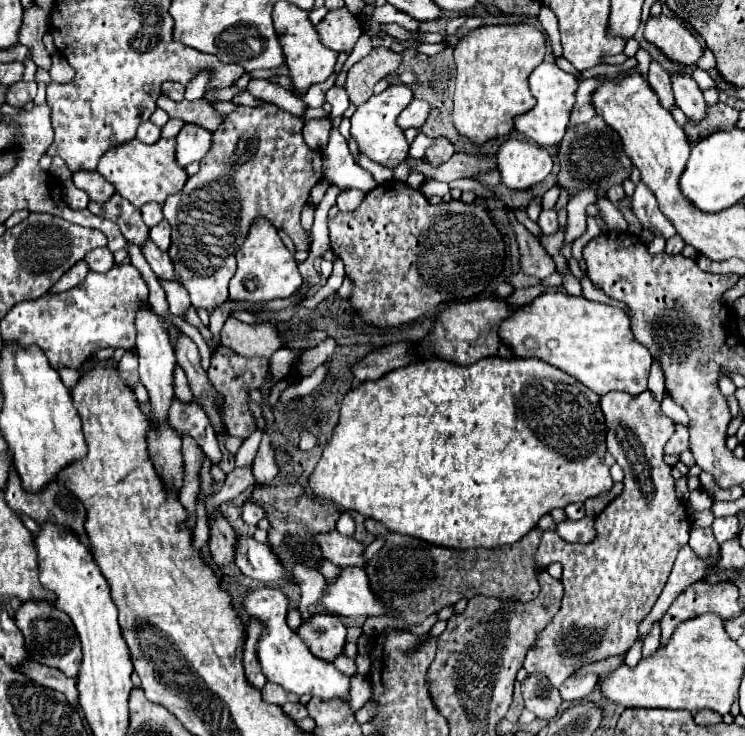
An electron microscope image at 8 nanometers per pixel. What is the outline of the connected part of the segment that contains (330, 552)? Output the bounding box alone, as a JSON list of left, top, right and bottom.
[314,532,366,566]

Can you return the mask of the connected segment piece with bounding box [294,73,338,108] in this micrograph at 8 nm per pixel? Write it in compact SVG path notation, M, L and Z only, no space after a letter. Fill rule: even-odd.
M332 73L332 76L330 76L326 82L316 84L314 88L306 90L306 94L298 94L298 92L294 92L294 96L300 98L300 100L302 100L306 106L310 106L310 108L320 108L320 106L324 104L324 94L326 94L326 90L336 82L336 76L338 76L338 74Z

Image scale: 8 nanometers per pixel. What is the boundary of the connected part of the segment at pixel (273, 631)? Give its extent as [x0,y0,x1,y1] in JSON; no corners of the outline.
[244,588,350,700]

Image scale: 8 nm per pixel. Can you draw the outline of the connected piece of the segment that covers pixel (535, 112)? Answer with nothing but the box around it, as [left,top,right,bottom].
[514,62,578,146]

